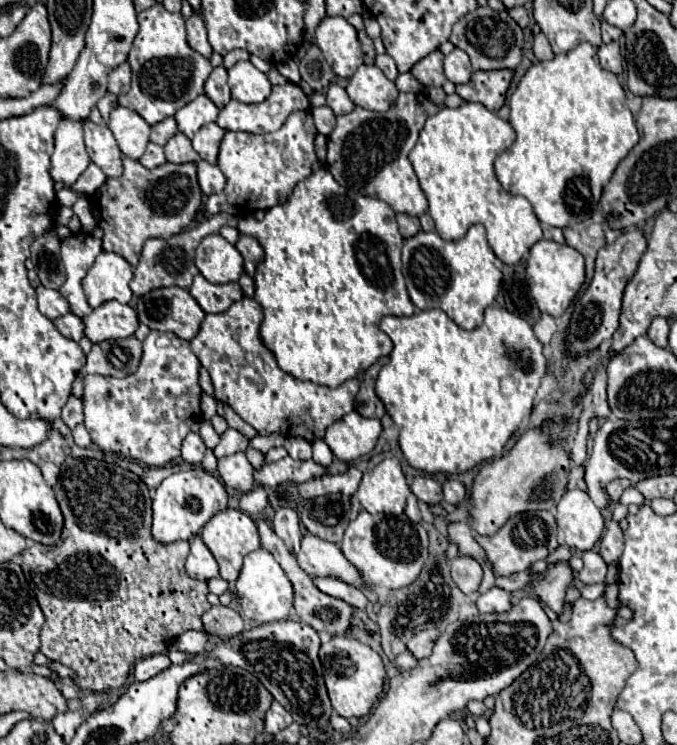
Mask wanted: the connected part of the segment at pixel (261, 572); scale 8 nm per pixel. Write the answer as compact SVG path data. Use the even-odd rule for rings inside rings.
M256 549L246 555L244 567L240 571L240 577L236 581L236 593L240 599L242 615L256 621L256 623L270 623L278 619L286 619L292 611L292 599L294 589L282 567L274 561L274 557L266 549Z

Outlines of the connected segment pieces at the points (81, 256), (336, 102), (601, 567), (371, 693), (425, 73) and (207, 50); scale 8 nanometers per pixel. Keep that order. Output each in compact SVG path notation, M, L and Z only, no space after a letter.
M72 233L70 237L62 239L62 261L66 265L68 279L62 285L60 293L68 299L72 313L78 317L84 317L92 311L82 291L82 279L86 277L100 253L102 241L92 235Z
M330 85L326 91L326 105L334 111L334 115L344 115L354 109L354 103L350 101L348 93L340 85Z
M586 551L584 553L584 569L578 573L580 581L584 585L594 585L594 583L604 583L606 581L606 563L596 551Z
M332 637L320 647L320 661L324 665L324 683L332 701L332 707L338 715L350 717L366 717L372 705L378 701L384 687L384 665L380 655L368 645L360 643L354 637Z
M432 51L412 67L412 77L416 77L426 87L442 87L446 81L442 71L442 59L444 55L440 51Z
M192 13L192 17L186 19L186 37L188 37L188 45L196 53L206 55L206 59L210 59L212 47L210 47L208 37L206 37L206 25L198 13Z

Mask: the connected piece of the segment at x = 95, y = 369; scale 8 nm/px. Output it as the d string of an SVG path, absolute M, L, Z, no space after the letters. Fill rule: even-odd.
M132 335L126 339L106 341L104 345L92 345L86 365L78 371L78 379L72 385L72 395L80 397L86 375L126 377L132 375L142 359L142 343Z

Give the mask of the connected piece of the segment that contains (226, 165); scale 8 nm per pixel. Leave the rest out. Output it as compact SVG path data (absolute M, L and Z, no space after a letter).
M294 111L274 133L254 135L254 133L232 133L228 131L220 145L218 167L226 175L226 189L216 197L206 201L206 211L230 213L230 215L250 215L258 209L270 209L280 199L288 197L298 181L312 173L316 127L310 111Z

